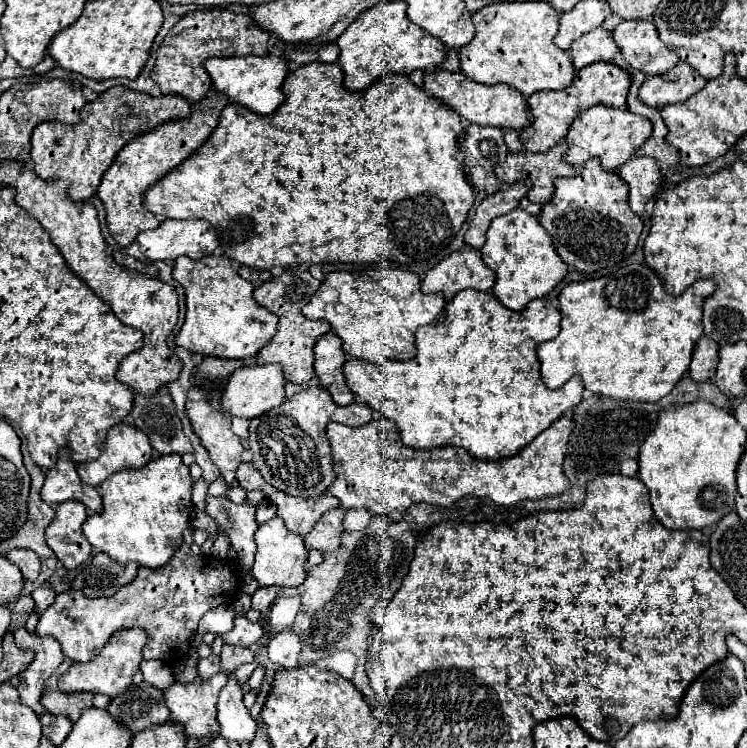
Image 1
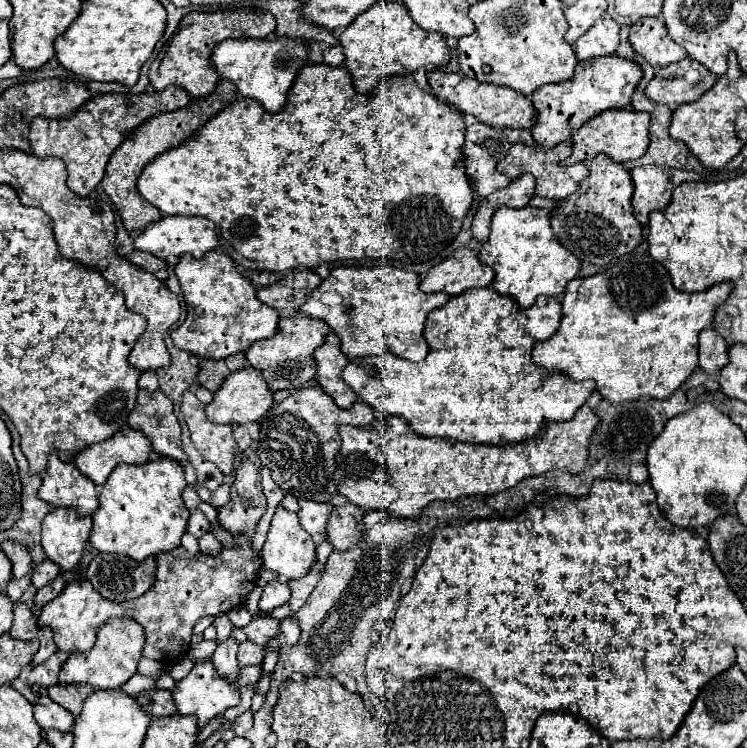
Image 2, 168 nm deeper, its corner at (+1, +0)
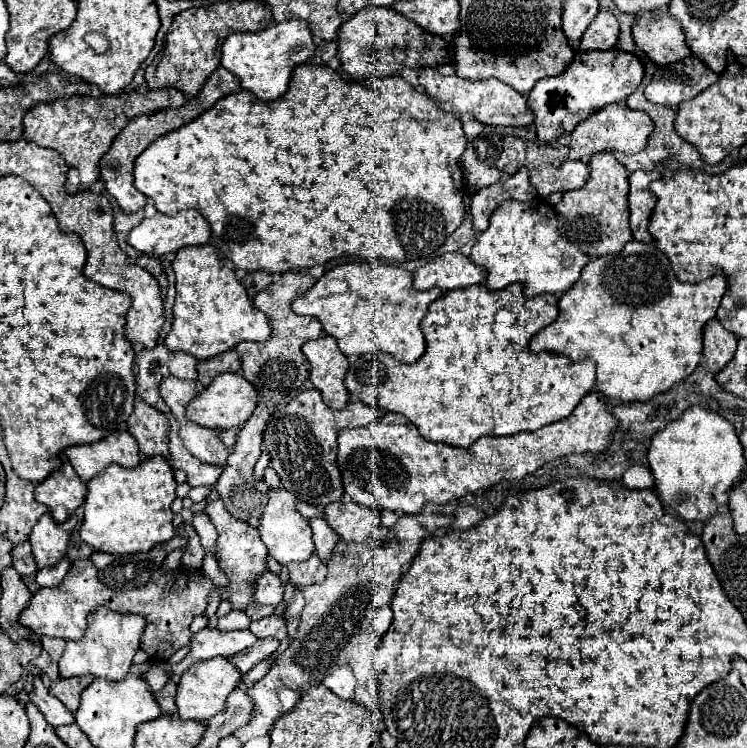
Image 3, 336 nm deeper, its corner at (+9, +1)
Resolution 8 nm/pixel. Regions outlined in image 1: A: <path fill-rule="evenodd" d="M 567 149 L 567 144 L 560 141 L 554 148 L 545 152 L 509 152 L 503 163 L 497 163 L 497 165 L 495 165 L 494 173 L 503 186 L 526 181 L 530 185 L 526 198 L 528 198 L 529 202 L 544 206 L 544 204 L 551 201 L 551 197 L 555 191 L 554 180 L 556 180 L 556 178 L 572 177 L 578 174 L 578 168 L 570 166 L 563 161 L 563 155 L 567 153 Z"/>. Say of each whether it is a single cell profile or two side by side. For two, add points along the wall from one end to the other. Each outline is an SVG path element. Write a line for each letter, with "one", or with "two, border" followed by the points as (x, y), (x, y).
A: one

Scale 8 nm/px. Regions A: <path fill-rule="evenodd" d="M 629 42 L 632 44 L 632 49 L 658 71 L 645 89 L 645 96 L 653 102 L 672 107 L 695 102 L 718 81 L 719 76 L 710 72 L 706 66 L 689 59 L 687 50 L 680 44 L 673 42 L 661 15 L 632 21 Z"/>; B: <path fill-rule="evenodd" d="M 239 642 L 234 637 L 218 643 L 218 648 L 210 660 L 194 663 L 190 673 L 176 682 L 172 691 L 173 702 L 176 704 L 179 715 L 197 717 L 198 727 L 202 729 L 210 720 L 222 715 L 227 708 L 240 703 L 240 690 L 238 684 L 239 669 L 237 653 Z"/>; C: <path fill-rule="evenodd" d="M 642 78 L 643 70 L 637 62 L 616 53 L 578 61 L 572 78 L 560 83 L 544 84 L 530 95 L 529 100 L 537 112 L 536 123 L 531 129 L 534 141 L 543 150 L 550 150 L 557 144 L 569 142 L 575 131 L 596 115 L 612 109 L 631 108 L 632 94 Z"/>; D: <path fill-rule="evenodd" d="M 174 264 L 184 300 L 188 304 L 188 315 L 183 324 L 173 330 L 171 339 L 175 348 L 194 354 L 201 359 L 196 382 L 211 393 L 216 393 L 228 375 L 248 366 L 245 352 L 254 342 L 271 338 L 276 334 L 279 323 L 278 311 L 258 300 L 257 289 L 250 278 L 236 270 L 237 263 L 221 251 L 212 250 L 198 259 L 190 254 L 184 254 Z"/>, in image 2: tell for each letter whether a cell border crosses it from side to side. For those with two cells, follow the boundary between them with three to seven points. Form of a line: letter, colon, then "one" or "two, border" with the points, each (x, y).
A: two, border (687, 58), (670, 63), (657, 70)
B: two, border (211, 659), (210, 662), (215, 669), (237, 686)
C: one
D: two, border (244, 353), (237, 351), (221, 359), (201, 359)

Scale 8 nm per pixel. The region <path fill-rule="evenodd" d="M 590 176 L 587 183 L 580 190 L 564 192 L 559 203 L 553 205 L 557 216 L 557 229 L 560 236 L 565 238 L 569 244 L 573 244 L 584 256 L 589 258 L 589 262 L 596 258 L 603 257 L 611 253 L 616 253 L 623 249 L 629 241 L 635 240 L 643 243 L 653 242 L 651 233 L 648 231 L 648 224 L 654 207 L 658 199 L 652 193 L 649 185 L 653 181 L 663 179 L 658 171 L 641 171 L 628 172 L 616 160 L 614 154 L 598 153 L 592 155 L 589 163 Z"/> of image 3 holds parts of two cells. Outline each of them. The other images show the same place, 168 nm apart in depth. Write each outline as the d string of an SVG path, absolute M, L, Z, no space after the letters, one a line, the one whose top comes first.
M610 153L592 155L589 170L587 183L580 190L564 192L553 209L560 236L580 249L592 262L603 255L622 250L626 243L633 240L633 235L629 224L628 170Z
M658 171L629 172L629 224L635 241L653 242L651 233L648 231L648 224L658 199L649 185L660 179L663 179L663 175L660 175Z

